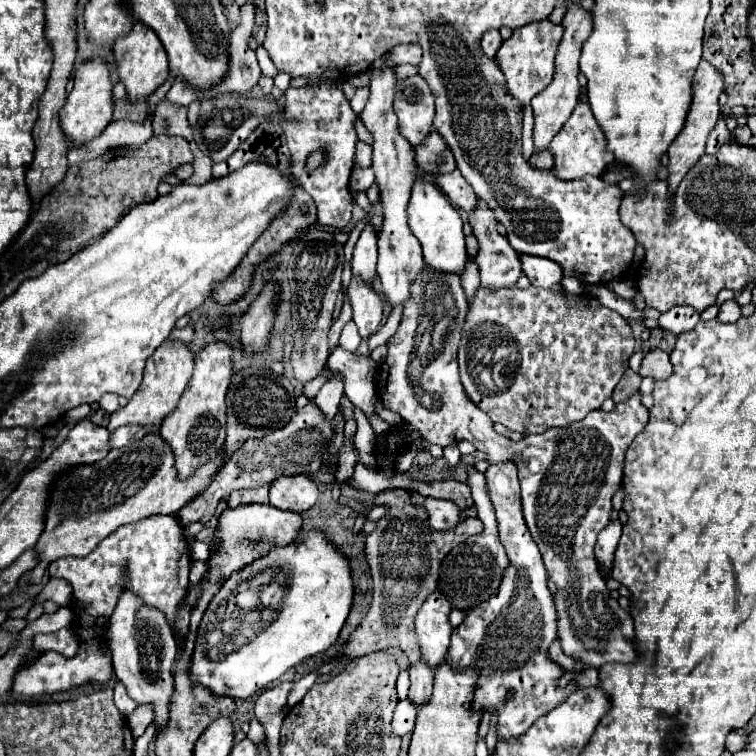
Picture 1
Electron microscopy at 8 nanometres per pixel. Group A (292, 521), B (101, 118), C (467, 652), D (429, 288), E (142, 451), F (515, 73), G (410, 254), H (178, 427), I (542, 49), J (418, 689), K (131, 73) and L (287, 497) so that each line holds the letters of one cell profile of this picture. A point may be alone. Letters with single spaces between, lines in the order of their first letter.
A
B
C
D
E
F I
G
H
J
K
L

